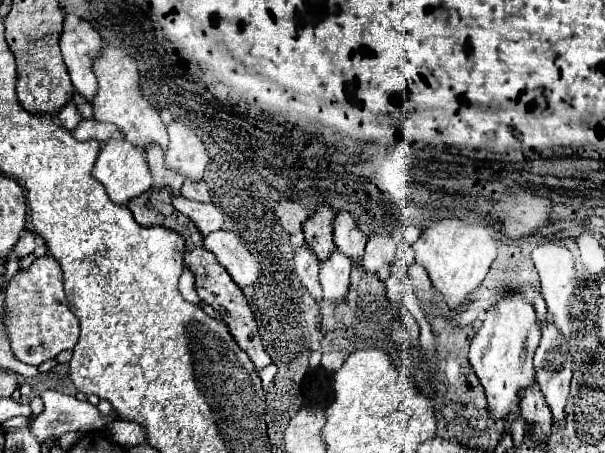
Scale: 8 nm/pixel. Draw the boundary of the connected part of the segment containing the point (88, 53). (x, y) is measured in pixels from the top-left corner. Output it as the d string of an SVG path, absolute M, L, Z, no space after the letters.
M66 14L60 48L76 92L86 102L92 102L98 92L98 82L92 64L102 50L102 40L98 32L80 16Z

